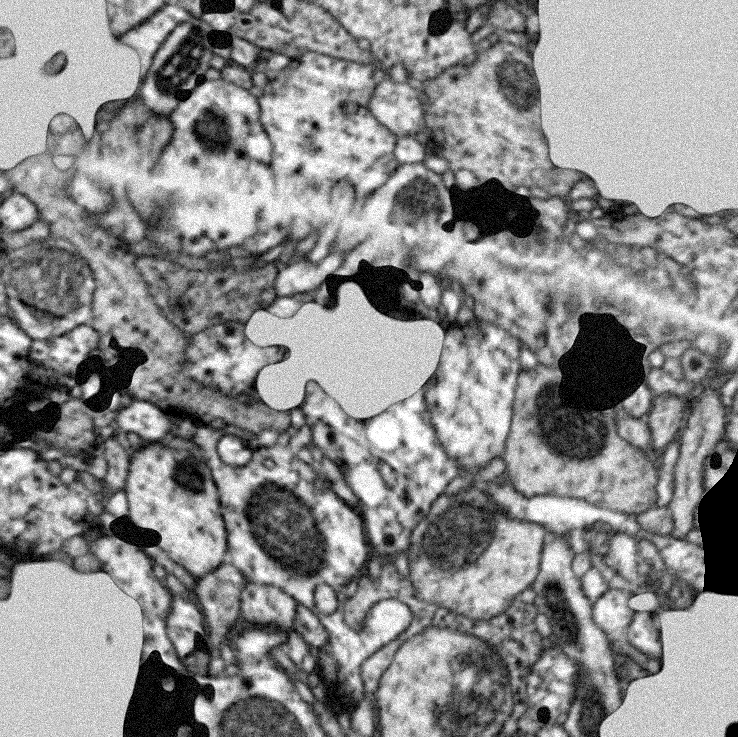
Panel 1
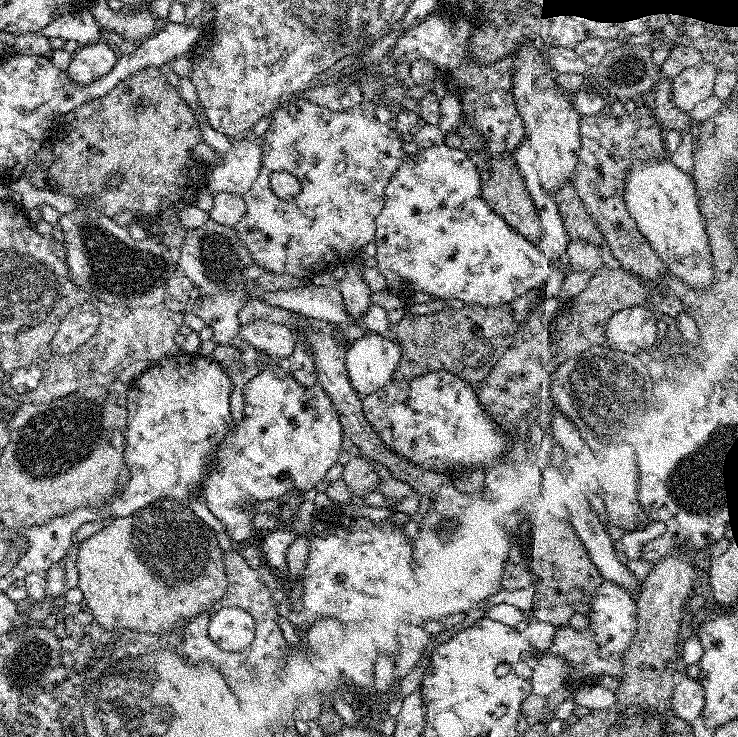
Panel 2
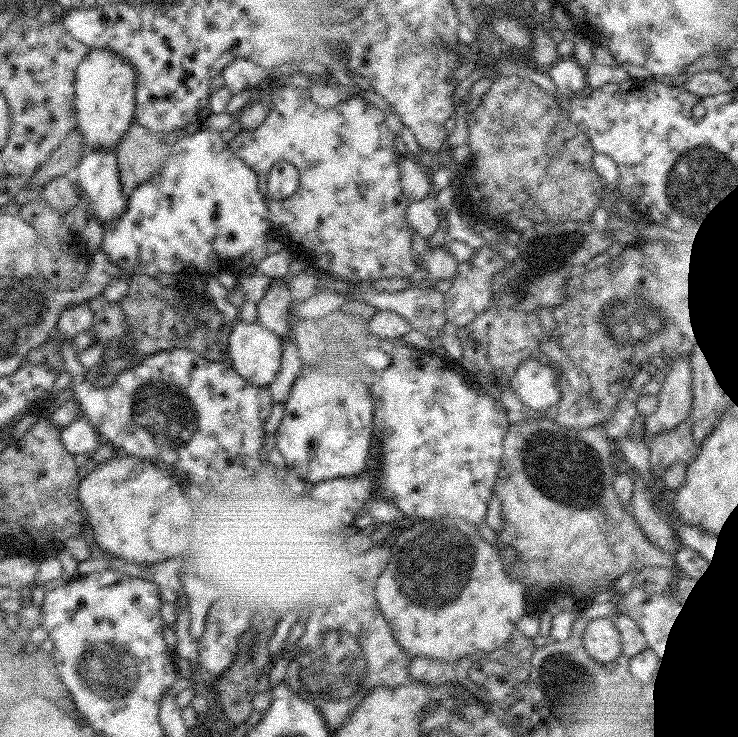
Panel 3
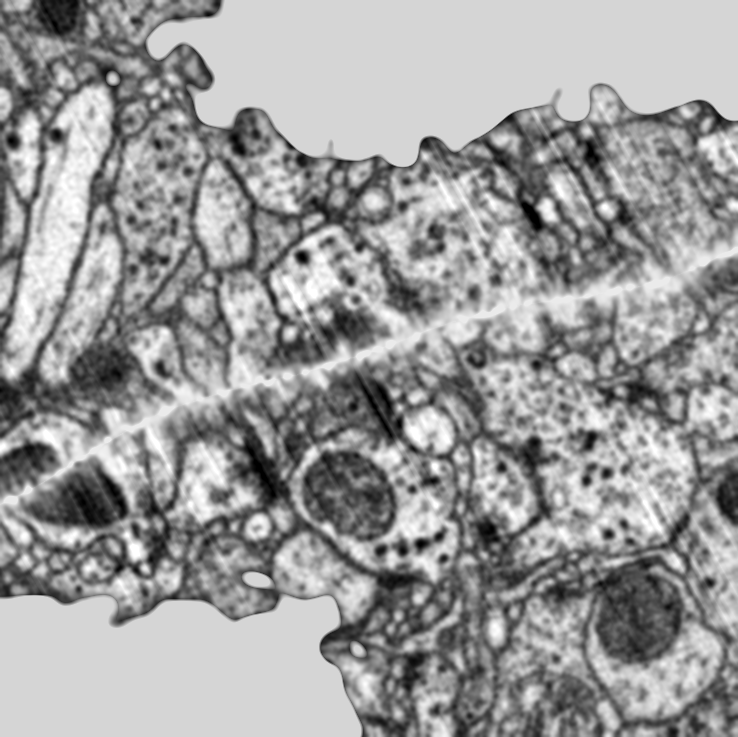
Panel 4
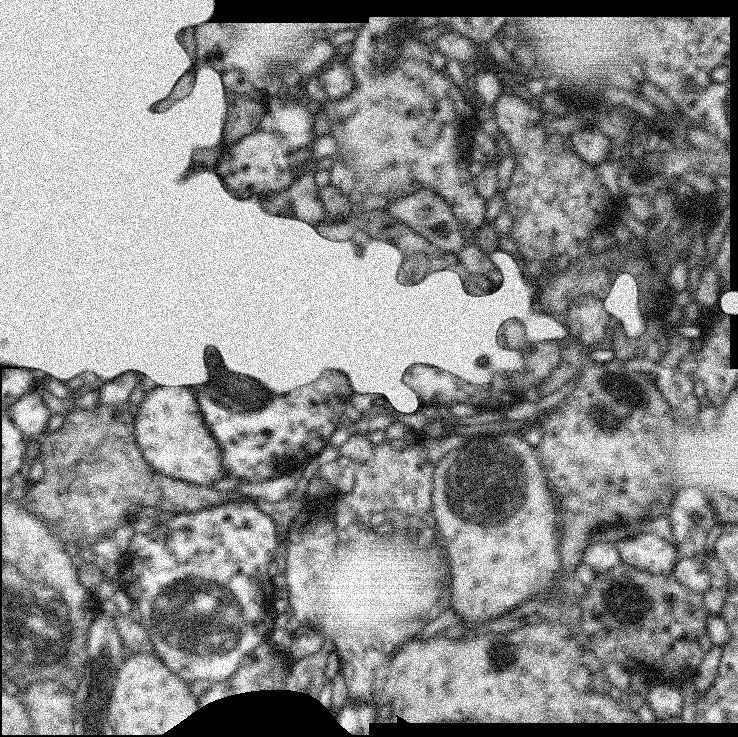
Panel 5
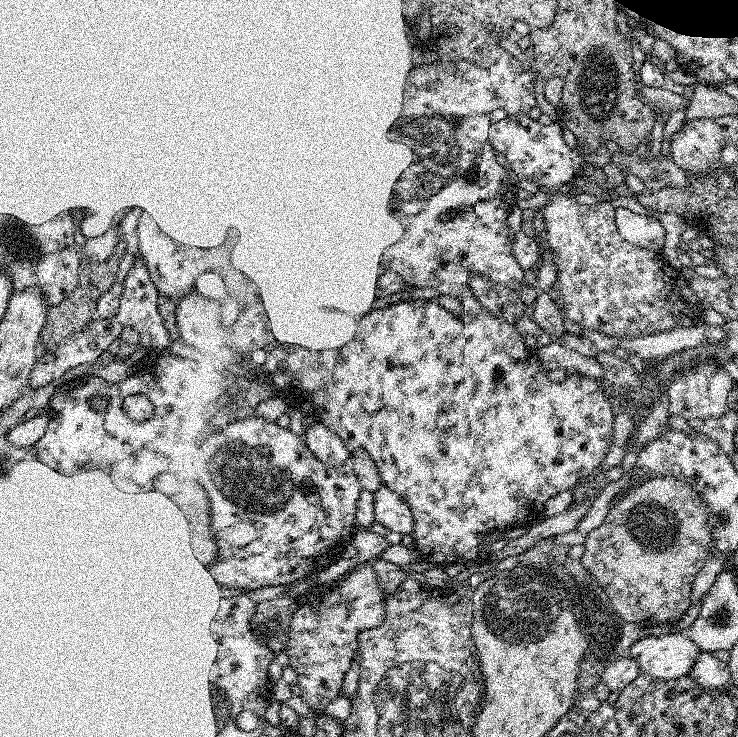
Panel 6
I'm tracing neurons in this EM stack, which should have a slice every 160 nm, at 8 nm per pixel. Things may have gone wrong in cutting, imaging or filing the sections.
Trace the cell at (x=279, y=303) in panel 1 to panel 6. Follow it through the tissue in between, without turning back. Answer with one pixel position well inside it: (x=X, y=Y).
(x=333, y=451)

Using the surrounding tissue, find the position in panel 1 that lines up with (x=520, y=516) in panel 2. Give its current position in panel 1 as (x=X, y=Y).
(x=104, y=436)

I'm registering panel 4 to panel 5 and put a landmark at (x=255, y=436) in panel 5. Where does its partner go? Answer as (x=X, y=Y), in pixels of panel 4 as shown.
(x=380, y=565)

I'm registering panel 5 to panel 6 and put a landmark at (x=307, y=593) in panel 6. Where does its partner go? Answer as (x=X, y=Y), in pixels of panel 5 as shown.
(x=303, y=495)

